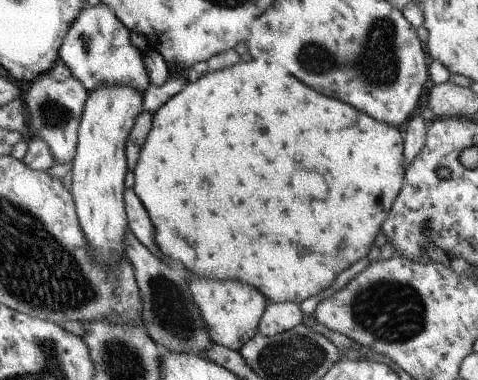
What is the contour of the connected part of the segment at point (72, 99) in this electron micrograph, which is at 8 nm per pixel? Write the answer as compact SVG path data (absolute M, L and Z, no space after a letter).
M46 72L32 81L21 98L27 112L28 129L25 136L29 138L40 136L40 139L48 143L58 143L62 149L66 149L66 151L52 151L55 163L70 162L75 154L77 127L86 96L85 87L74 76L70 75L63 80L57 80Z

